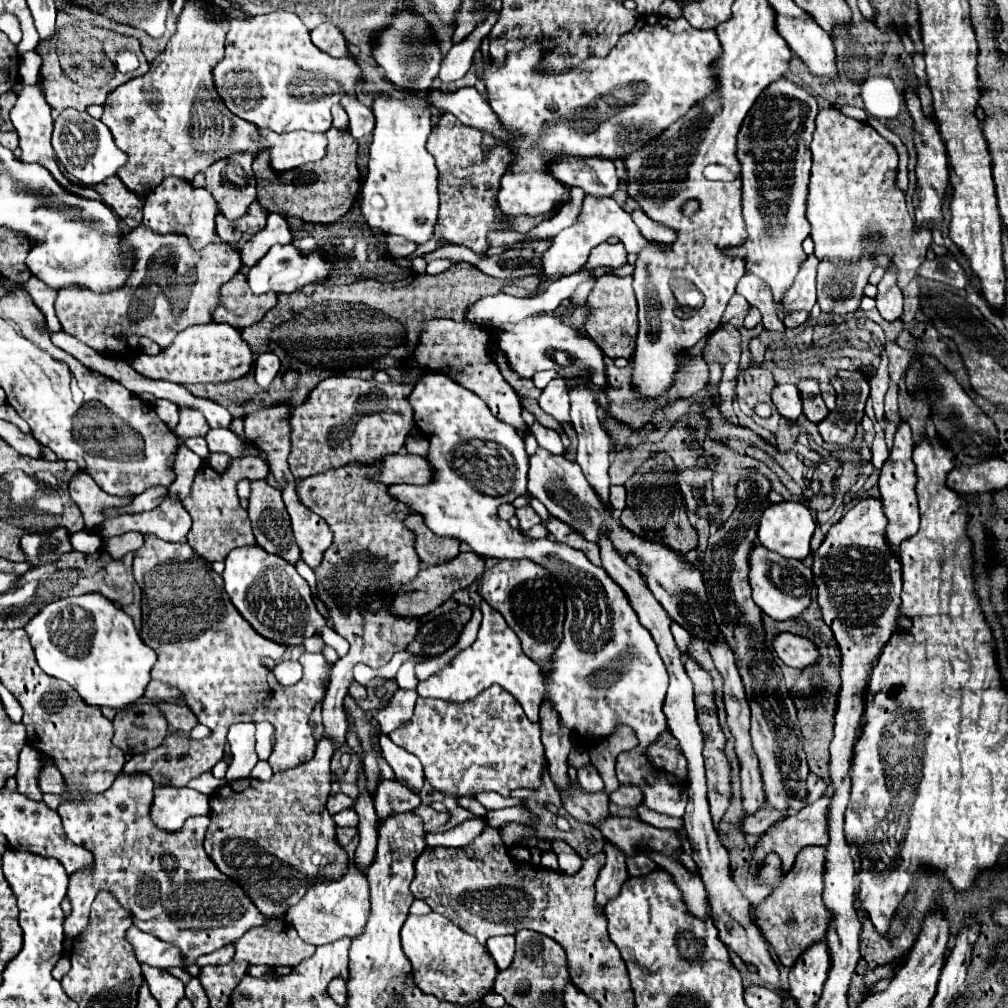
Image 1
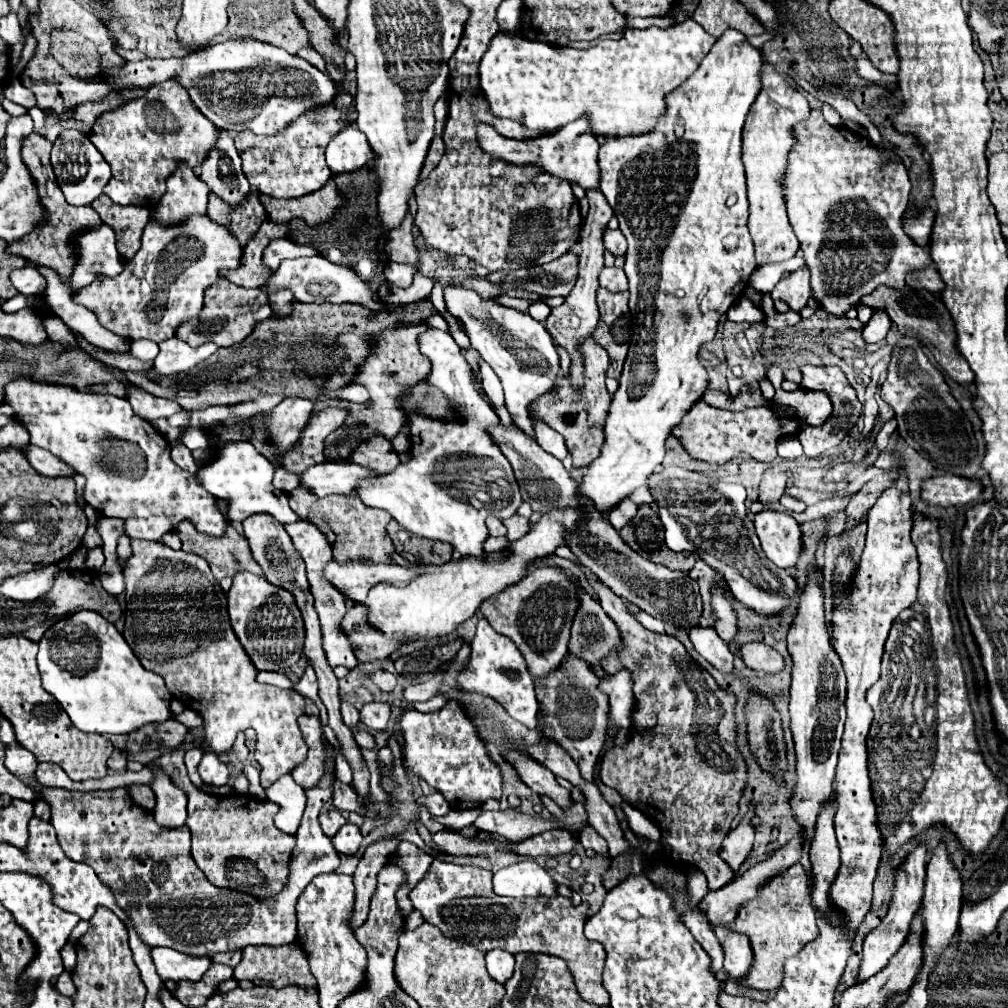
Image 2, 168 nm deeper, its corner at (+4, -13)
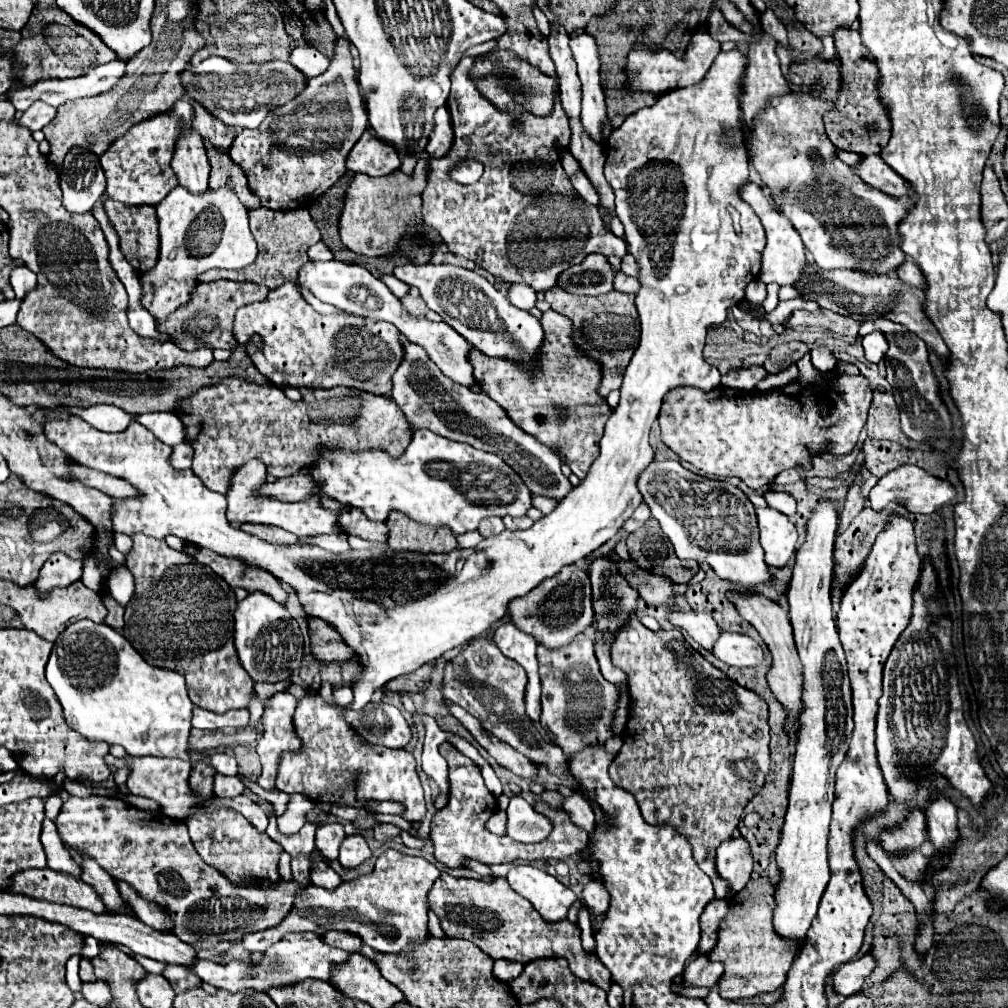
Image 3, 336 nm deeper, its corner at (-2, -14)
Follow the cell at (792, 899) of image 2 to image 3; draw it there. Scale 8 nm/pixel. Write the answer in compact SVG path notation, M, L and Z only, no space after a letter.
M756 876L744 886L742 892L738 892L738 896L734 894L728 904L728 916L718 926L718 944L710 952L710 960L724 964L724 972L718 980L722 998L732 1002L748 1000L764 992L774 992L786 982L786 974L794 962L796 948L792 948L790 942L774 932L774 890L776 884L764 876Z

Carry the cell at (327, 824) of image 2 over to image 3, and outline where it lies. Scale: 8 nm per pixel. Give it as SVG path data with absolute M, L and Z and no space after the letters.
M338 822L332 824L322 824L316 830L316 850L322 852L322 856L330 862L338 858L338 848L344 840L344 826Z

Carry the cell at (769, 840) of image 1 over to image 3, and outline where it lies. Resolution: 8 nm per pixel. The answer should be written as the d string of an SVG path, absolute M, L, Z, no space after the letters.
M714 898L702 912L700 916L700 926L702 926L702 940L698 944L698 952L710 952L716 944L718 938L718 924L724 920L728 912L728 902Z

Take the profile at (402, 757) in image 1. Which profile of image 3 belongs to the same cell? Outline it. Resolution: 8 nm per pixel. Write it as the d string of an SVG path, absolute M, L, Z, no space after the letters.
M340 686L340 688L334 688L334 700L336 704L340 706L348 706L352 702L352 690L348 686Z

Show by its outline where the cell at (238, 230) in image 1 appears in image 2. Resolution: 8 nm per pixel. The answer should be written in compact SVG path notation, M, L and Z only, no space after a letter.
M252 191L248 195L248 199L240 207L230 207L220 197L216 197L216 195L210 193L208 217L212 221L228 227L232 231L232 235L236 237L236 241L242 247L246 247L248 239L252 239L252 235L258 231L260 223L264 223L266 211L264 211L264 207L258 201L256 191Z

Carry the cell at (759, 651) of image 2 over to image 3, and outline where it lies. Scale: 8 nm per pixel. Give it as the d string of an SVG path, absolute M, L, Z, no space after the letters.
M722 632L720 638L714 642L712 654L726 662L728 666L758 666L764 660L764 652L758 642L750 636L736 634L736 632Z

